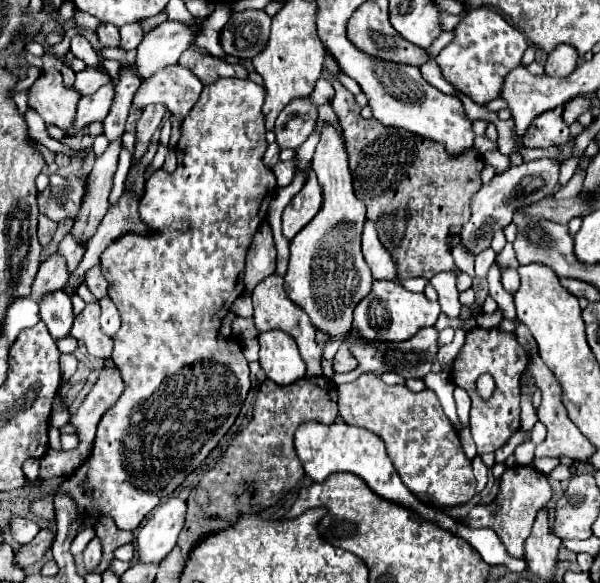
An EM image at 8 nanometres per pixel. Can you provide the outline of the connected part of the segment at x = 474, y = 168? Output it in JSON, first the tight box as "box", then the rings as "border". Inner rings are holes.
{"box":[325,52,485,282],"border":[[[325,52],[325,70],[329,70],[329,74],[333,76],[331,86],[335,88],[335,98],[331,106],[335,114],[339,116],[339,122],[341,122],[341,128],[347,140],[349,170],[353,176],[355,196],[367,206],[367,218],[375,224],[381,244],[395,260],[397,280],[403,282],[413,276],[425,276],[429,280],[441,270],[457,268],[451,256],[451,248],[449,248],[449,228],[463,226],[471,218],[471,198],[481,188],[479,174],[485,166],[483,154],[479,154],[477,150],[469,150],[461,154],[461,158],[449,158],[439,142],[429,142],[401,128],[383,126],[375,118],[363,120],[359,114],[359,104],[355,102],[353,94],[339,82],[337,74],[341,74],[341,68],[329,52]]]}

